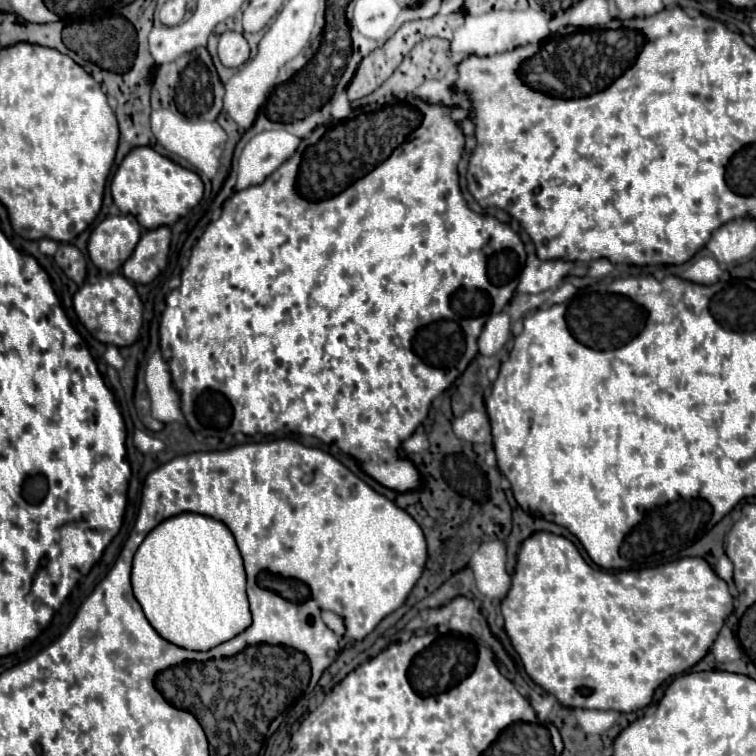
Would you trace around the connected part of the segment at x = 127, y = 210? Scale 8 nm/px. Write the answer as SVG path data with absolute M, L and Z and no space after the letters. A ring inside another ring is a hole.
M133 149L111 179L111 195L123 215L133 215L141 227L157 229L185 217L203 197L203 181L195 171L183 169L153 149Z

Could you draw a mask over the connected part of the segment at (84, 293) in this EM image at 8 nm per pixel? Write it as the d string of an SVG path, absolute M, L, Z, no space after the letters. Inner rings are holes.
M121 273L87 277L85 285L75 293L73 305L79 321L87 327L87 331L97 341L105 345L115 345L115 347L127 347L137 341L139 329L141 329L143 305L135 287Z

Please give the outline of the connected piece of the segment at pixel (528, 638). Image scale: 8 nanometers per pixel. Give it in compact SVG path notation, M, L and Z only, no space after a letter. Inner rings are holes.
M535 533L523 541L519 555L517 555L511 591L507 593L507 597L501 603L501 613L505 617L505 631L511 637L513 647L521 655L525 671L529 673L529 677L535 683L545 687L547 693L553 693L565 707L615 709L621 713L629 713L629 711L647 707L653 699L655 689L661 683L665 683L673 675L679 675L679 673L691 669L697 661L701 661L707 655L709 647L713 645L717 633L725 625L725 619L731 615L731 611L733 611L733 597L729 593L727 583L721 577L717 577L713 567L701 557L685 557L675 563L665 563L659 567L637 569L637 571L605 571L605 569L595 569L595 567L587 565L587 561L581 557L579 549L569 539L553 535L553 533Z

